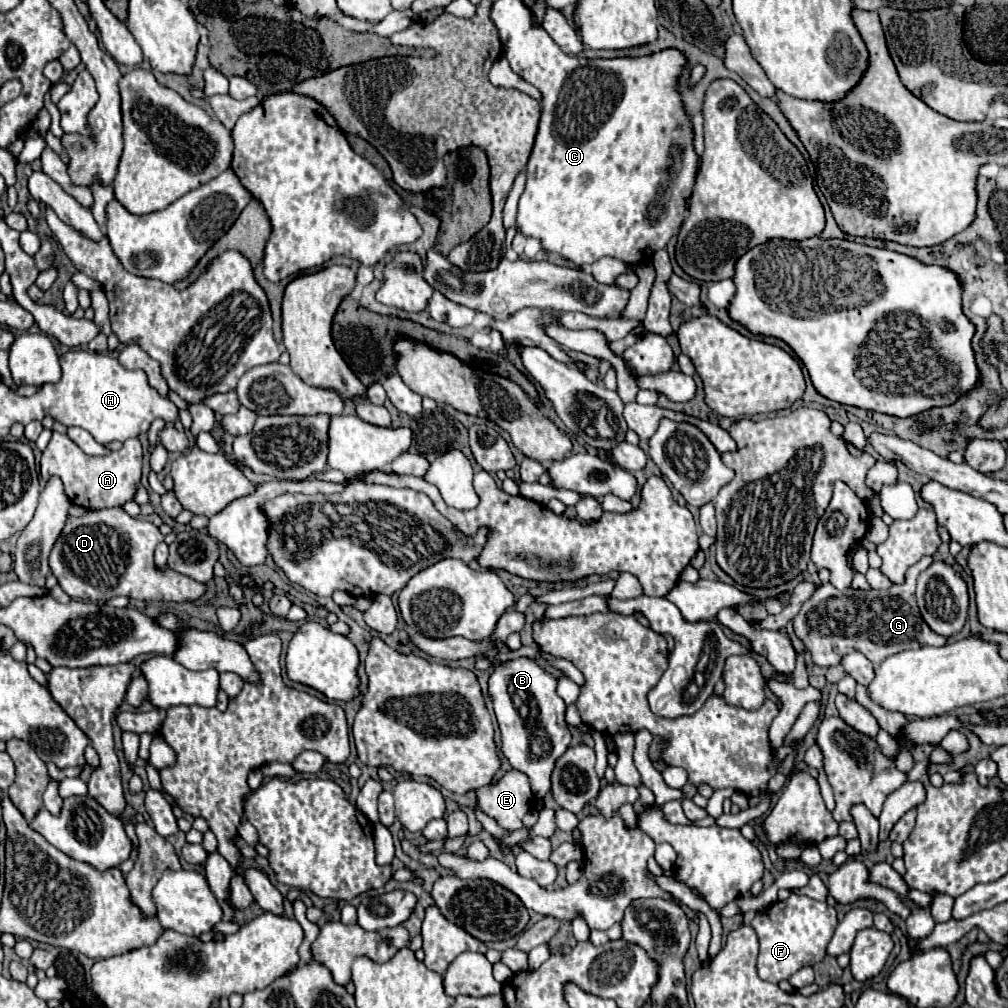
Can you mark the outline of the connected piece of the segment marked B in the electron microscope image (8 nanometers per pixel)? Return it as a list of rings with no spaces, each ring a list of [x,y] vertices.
[[[514,658],[498,664],[488,680],[488,694],[492,698],[502,738],[500,750],[512,768],[528,776],[530,788],[536,798],[544,798],[550,792],[550,776],[554,764],[568,750],[572,740],[572,734],[564,720],[566,704],[556,694],[556,686],[558,678],[548,674],[530,658]]]

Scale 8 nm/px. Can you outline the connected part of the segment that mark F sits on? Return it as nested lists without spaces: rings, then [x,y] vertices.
[[[794,892],[788,900],[774,902],[766,910],[758,912],[752,920],[752,928],[760,940],[760,954],[756,962],[758,976],[778,984],[780,980],[788,980],[802,966],[814,966],[826,956],[826,948],[836,924],[836,910],[832,906],[808,896],[798,896]]]

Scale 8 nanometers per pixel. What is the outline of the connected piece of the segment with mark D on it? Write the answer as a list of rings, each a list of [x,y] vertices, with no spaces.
[[[122,508],[88,512],[82,518],[68,518],[50,554],[50,568],[64,592],[74,600],[104,602],[114,596],[134,600],[188,602],[206,594],[206,584],[190,580],[170,568],[160,572],[154,566],[154,548],[164,536],[148,520],[132,518]]]

